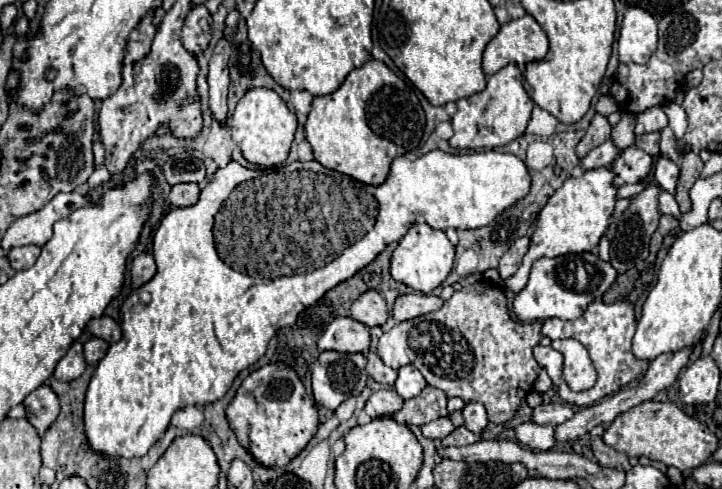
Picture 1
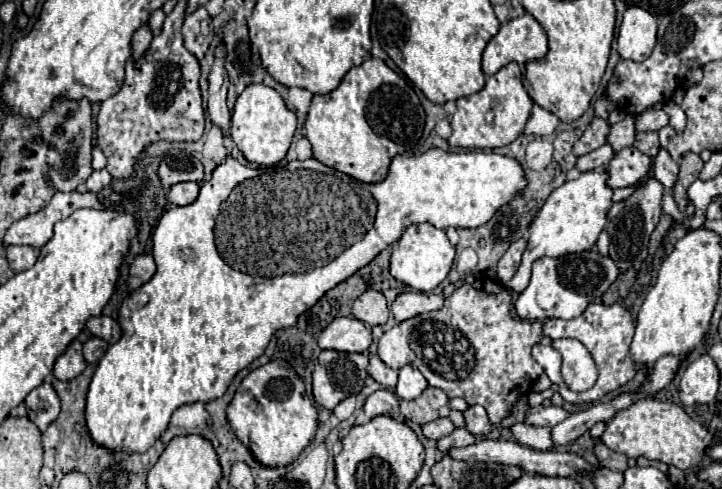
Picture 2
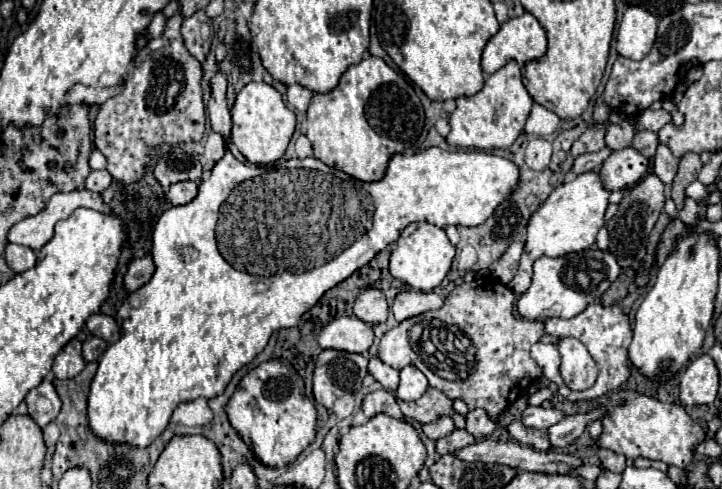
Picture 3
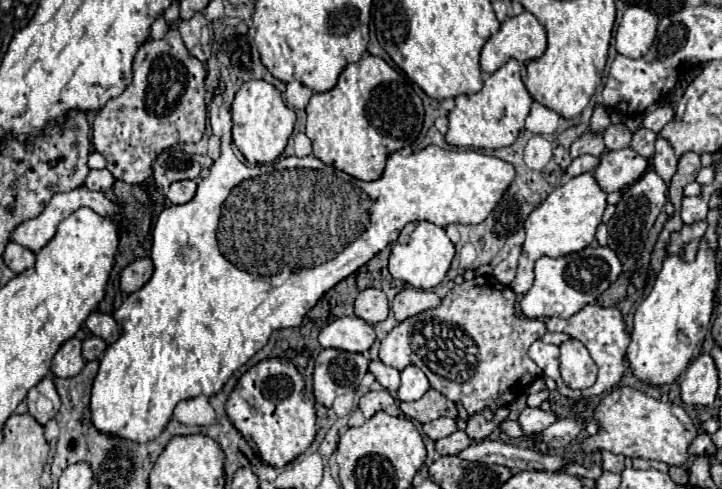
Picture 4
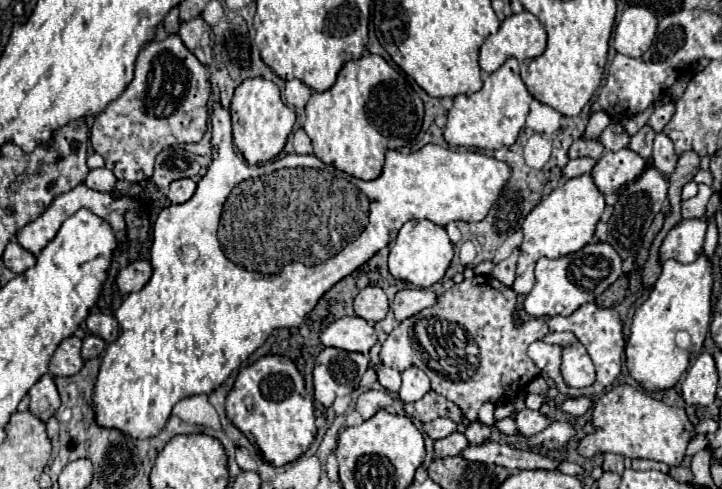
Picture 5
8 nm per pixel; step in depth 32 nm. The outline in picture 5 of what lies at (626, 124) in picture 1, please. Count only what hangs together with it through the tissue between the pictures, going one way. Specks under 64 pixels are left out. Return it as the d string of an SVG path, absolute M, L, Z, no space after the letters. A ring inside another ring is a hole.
M612 122L612 124L600 134L600 142L604 144L606 150L616 152L616 150L622 150L622 148L626 148L626 146L630 144L630 134L624 130L622 124L614 124L614 122Z

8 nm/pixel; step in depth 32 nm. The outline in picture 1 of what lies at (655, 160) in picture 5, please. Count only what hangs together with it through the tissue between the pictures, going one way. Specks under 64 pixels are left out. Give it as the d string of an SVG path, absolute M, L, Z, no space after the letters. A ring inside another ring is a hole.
M660 156L656 162L656 168L654 168L654 180L660 184L660 188L674 194L678 176L680 176L680 168L674 162L670 162L668 158Z

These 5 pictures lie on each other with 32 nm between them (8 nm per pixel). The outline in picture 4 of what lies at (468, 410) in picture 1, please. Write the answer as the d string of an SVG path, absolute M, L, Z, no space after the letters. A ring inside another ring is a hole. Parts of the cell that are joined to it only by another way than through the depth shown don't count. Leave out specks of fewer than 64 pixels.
M474 412L472 416L468 416L466 432L468 432L468 436L472 436L472 438L478 442L478 440L488 438L496 426L498 426L498 424L496 424L494 420L486 420L486 418L482 416L482 412Z

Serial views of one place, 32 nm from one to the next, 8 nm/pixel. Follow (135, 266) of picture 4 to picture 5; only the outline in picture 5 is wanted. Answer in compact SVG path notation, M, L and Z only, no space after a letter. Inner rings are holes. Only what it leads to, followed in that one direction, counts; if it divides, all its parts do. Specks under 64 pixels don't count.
M136 260L136 262L132 262L116 278L120 294L138 292L140 288L144 288L144 284L150 280L150 276L152 276L152 264L148 260Z

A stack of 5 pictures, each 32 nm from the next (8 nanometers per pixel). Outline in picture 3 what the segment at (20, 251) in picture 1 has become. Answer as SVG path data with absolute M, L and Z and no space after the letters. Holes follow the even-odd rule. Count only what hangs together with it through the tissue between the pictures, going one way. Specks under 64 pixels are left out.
M8 244L6 246L6 262L14 272L30 270L36 264L36 252L32 248L28 248L28 246Z

